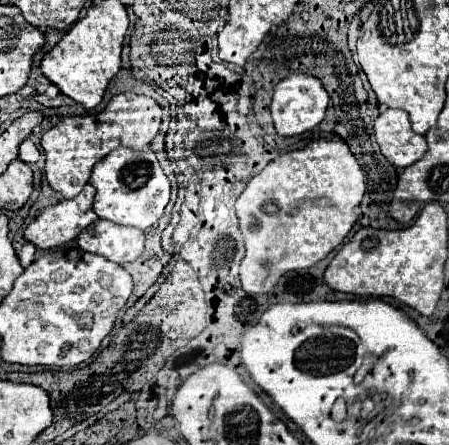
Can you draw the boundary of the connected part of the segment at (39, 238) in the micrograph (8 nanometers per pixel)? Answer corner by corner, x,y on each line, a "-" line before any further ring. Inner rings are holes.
86,184
82,194
76,198
44,208
40,216
26,228
26,240
42,250
50,250
74,240
88,224
98,220
92,210
94,194
94,186

